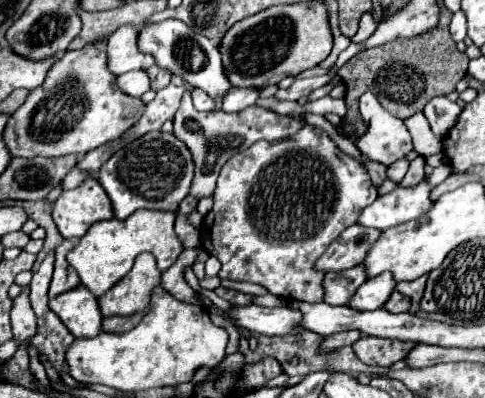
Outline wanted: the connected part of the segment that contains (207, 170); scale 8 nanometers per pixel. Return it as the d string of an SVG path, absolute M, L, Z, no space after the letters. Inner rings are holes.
M186 92L182 98L182 104L174 116L174 134L188 146L188 150L194 156L196 174L194 174L190 194L196 198L212 196L218 172L224 166L224 162L228 162L234 154L246 150L248 146L252 146L258 140L268 140L268 142L284 140L284 138L296 134L302 124L304 122L300 120L300 116L280 116L268 108L258 108L258 106L250 106L250 108L236 112L236 114L228 114L222 110L198 112L192 106L190 92Z

